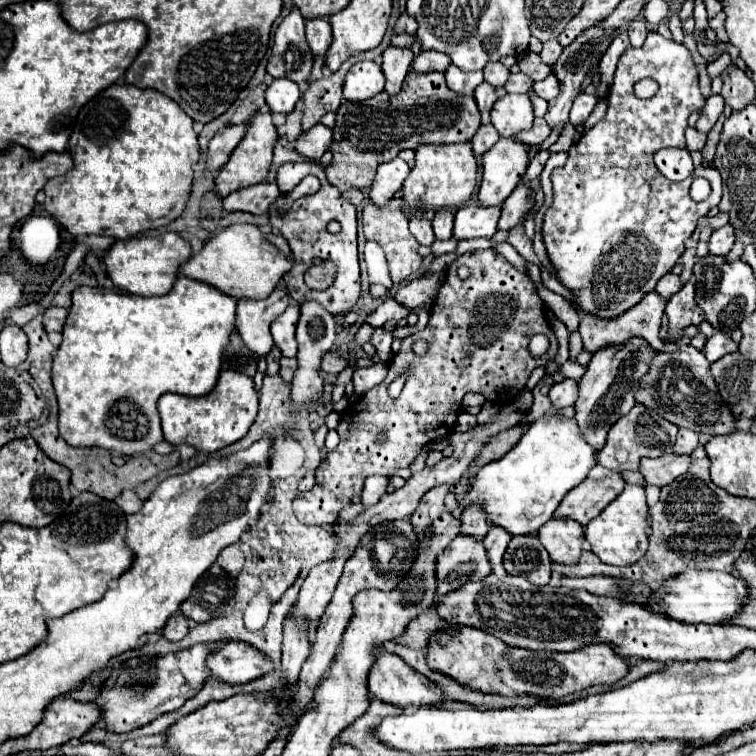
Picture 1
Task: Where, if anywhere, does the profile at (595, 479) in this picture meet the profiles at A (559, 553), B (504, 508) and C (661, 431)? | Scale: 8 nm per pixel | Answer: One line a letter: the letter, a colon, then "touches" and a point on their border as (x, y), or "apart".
A: touches (572, 519)
B: touches (573, 488)
C: touches (608, 468)

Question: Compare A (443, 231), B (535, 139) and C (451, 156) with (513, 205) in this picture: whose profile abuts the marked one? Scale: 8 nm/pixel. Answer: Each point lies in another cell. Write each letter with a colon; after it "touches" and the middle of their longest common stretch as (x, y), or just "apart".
A: apart
B: apart
C: apart

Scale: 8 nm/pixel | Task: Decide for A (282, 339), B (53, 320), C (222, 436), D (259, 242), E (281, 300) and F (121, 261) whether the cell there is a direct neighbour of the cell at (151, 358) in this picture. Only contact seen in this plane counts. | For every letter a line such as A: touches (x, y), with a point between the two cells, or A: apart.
A: apart
B: touches (65, 320)
C: touches (180, 394)
D: touches (210, 285)
E: touches (235, 314)
F: touches (148, 296)

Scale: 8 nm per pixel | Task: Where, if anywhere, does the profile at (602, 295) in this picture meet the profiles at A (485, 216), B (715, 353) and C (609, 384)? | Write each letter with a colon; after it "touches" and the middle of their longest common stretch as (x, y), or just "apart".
A: apart
B: apart
C: apart

